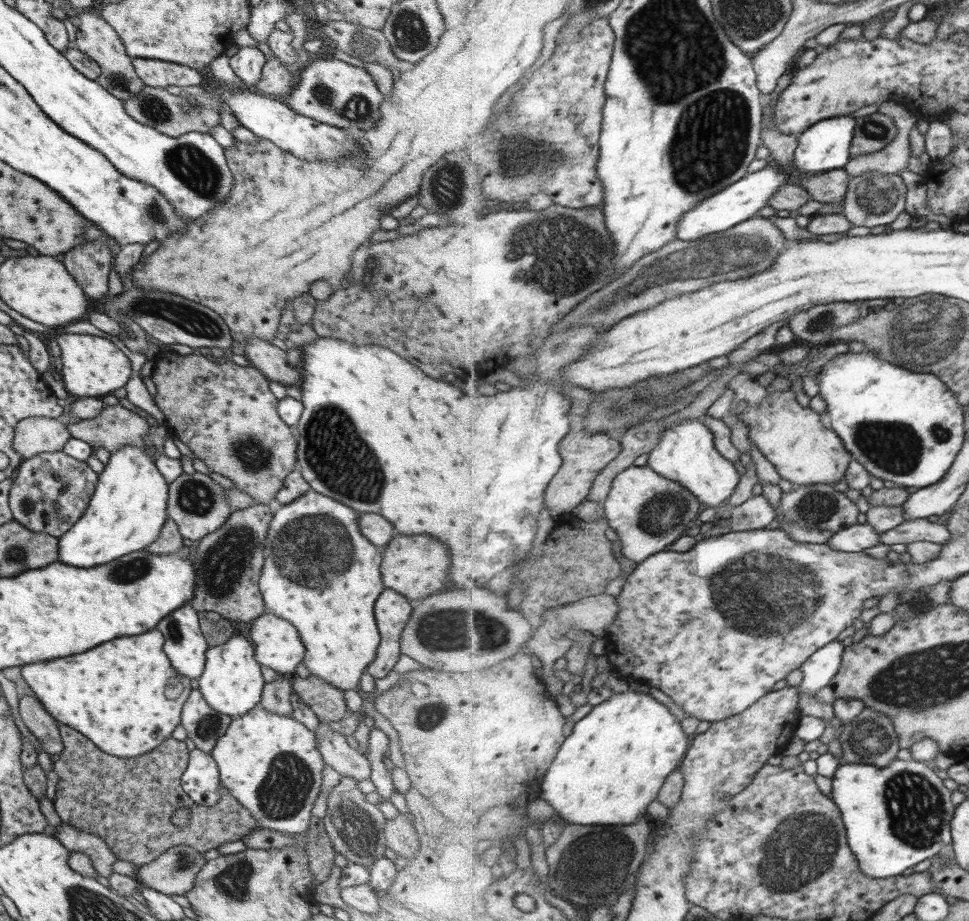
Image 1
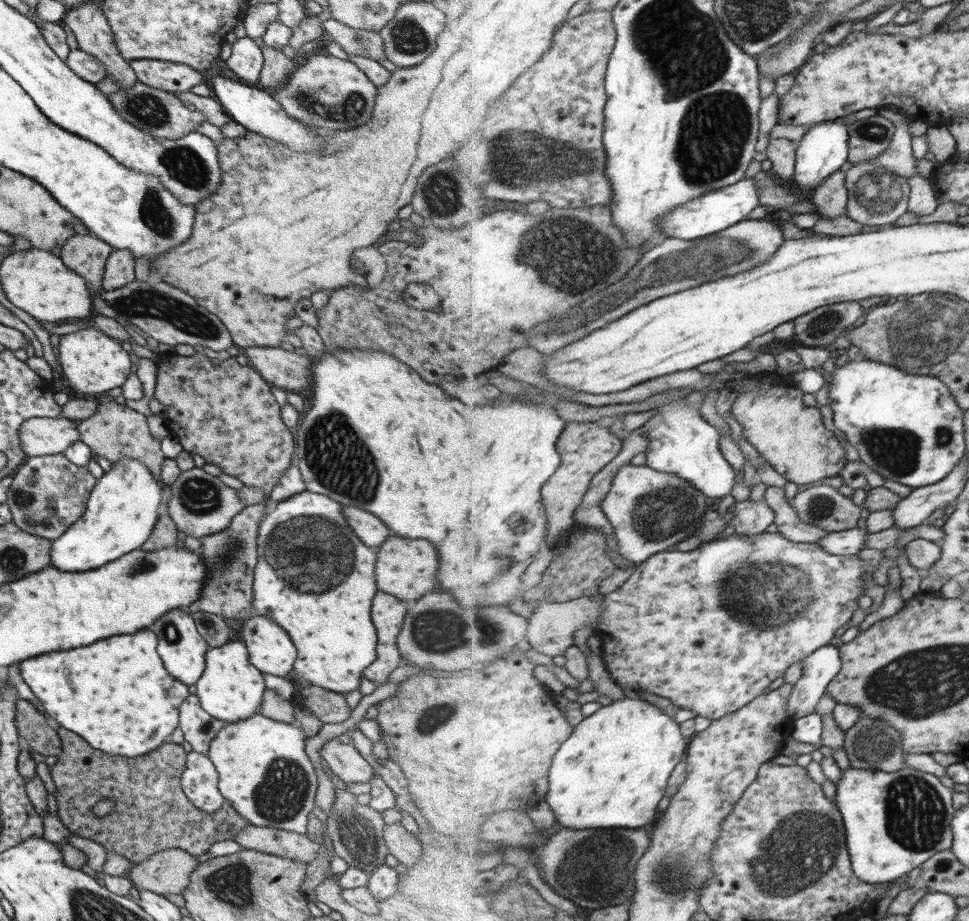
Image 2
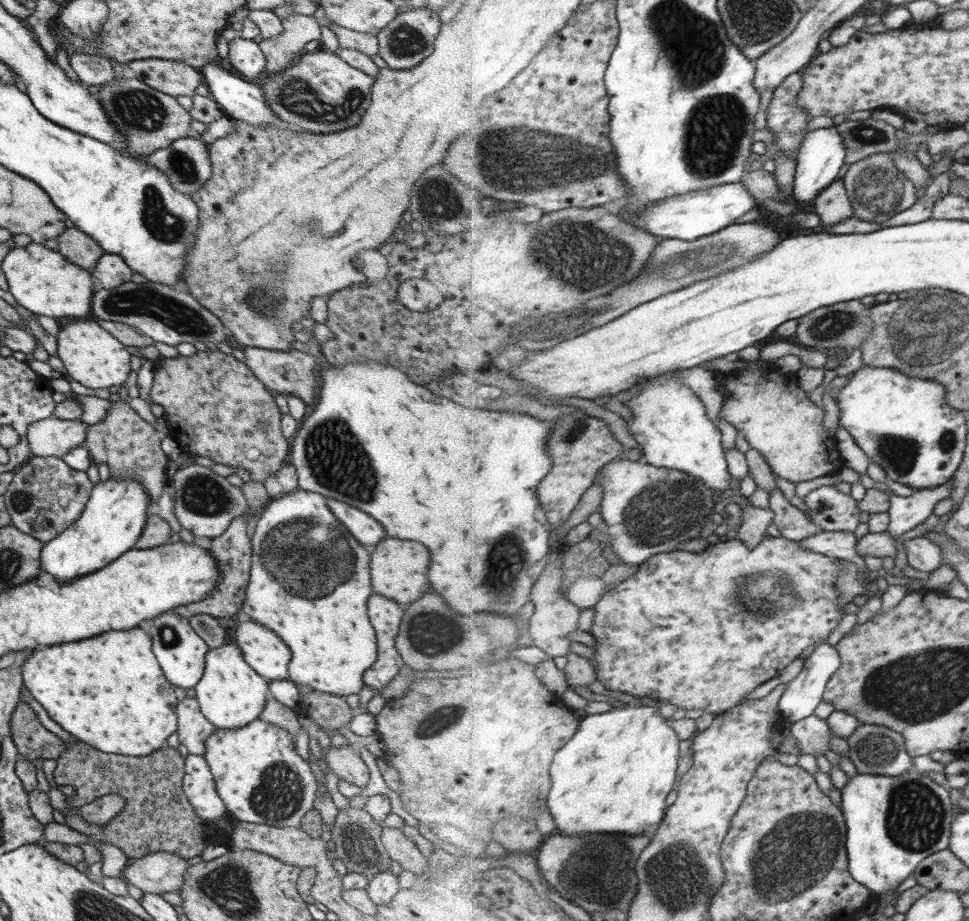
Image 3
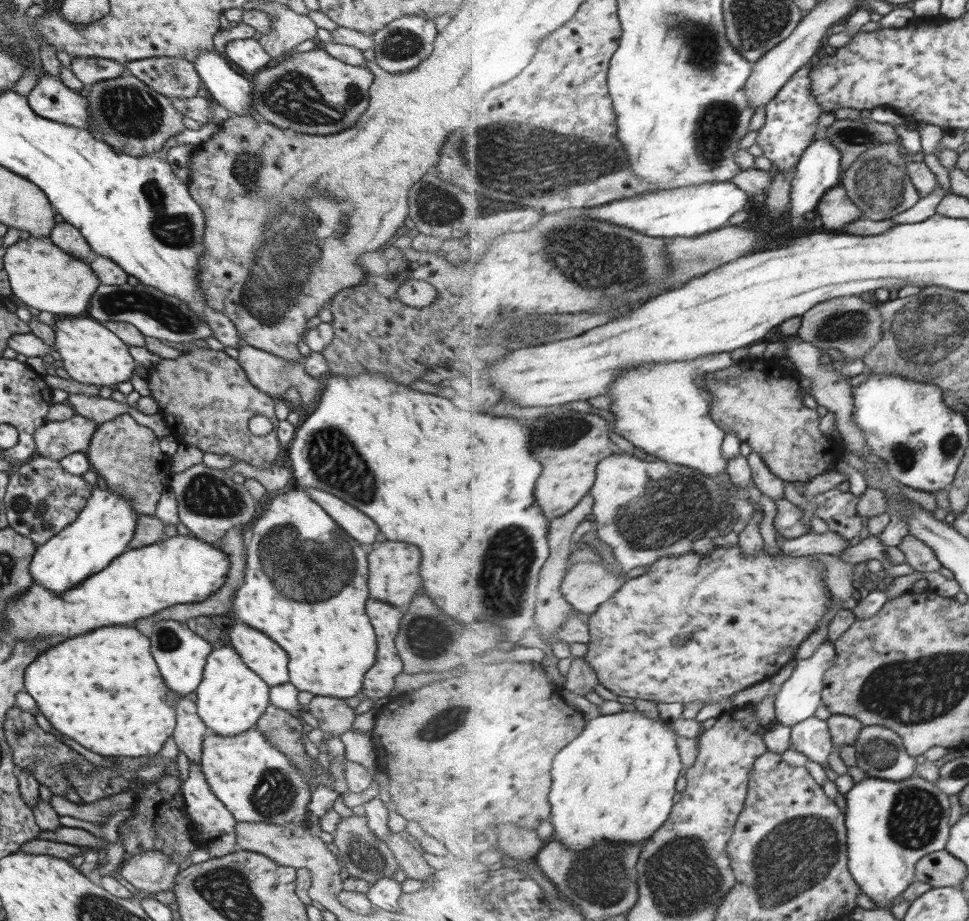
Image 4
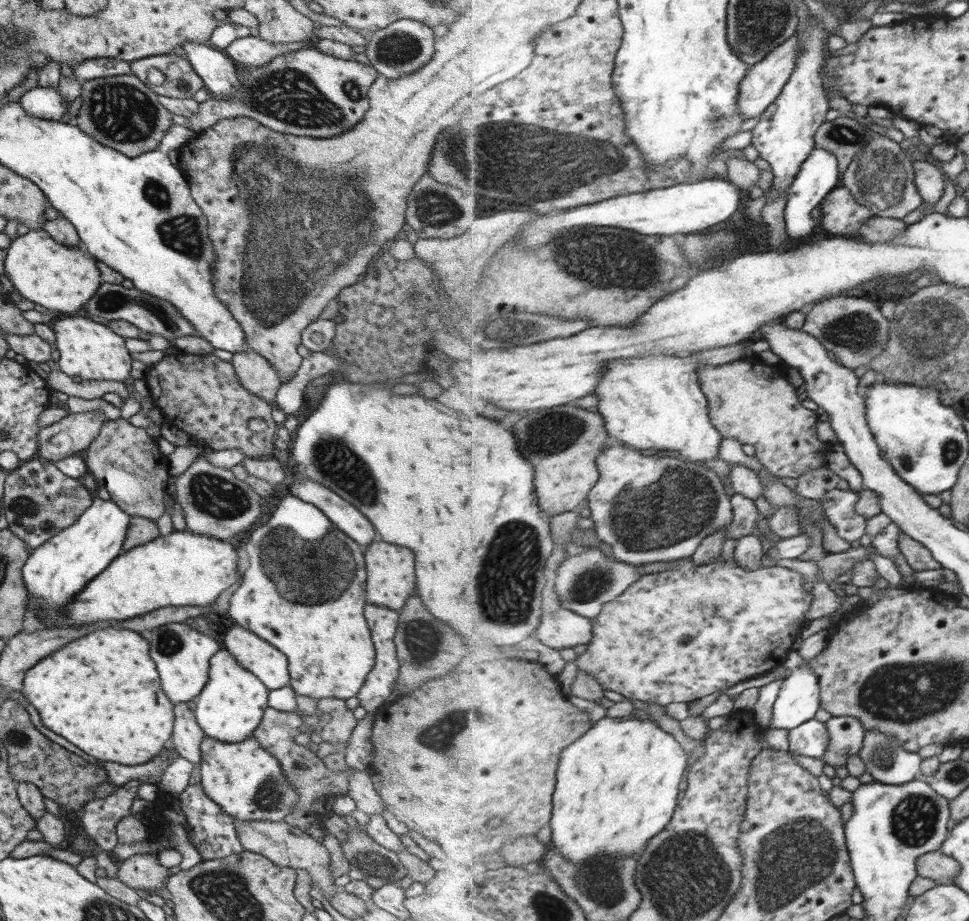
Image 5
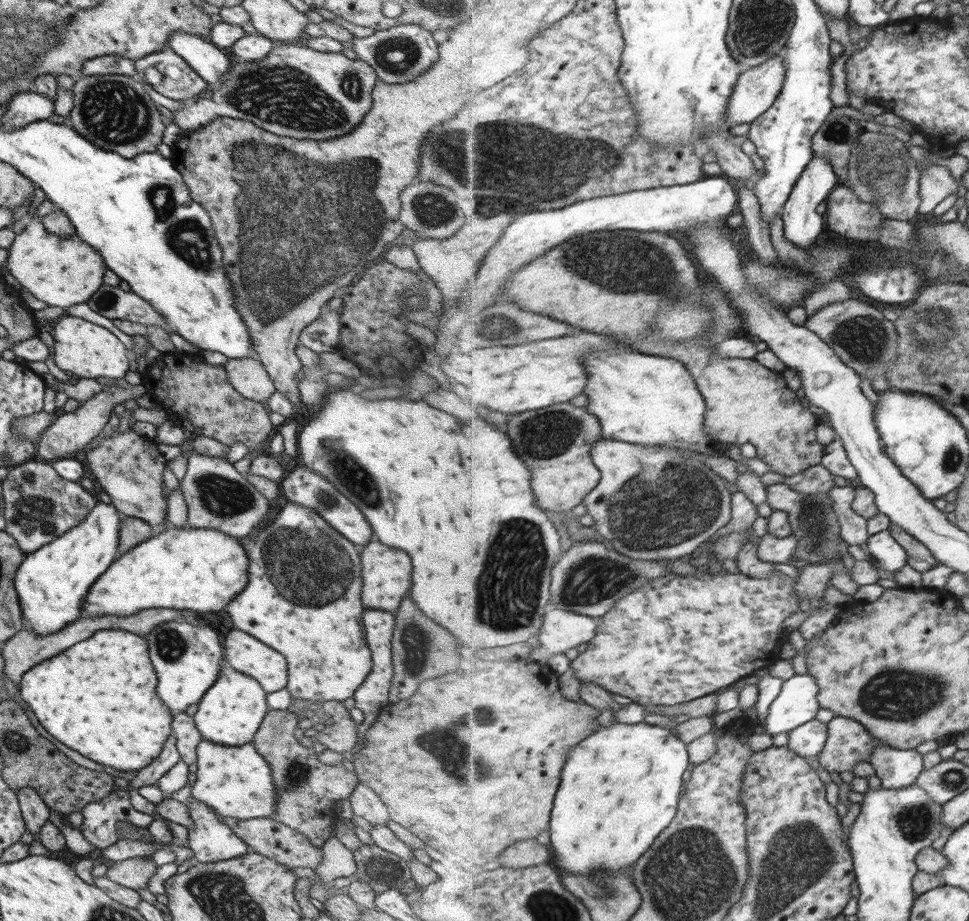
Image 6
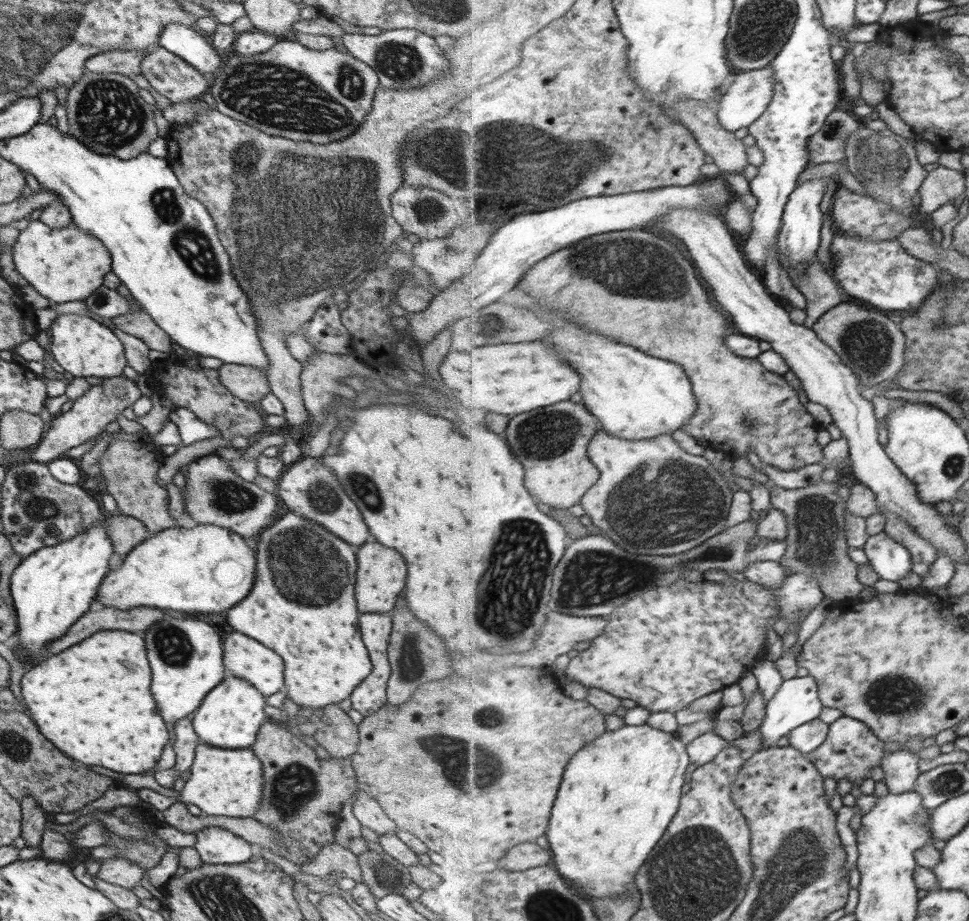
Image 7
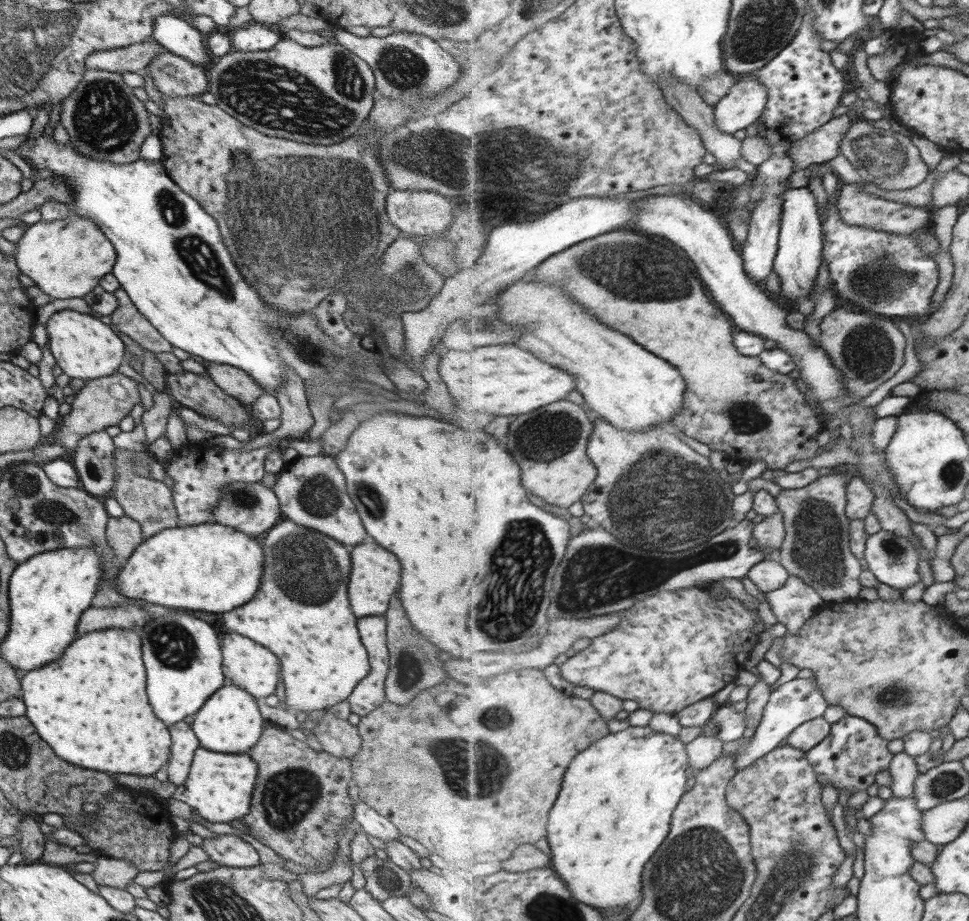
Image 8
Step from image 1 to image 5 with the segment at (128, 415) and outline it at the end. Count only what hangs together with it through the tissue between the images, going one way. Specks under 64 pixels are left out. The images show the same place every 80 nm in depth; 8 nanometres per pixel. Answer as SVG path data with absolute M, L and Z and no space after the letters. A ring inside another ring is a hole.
M128 419L107 420L86 451L85 461L97 486L107 488L112 501L125 513L155 521L164 514L166 481L170 476L169 457L160 452L157 441L148 436L144 428L133 426Z

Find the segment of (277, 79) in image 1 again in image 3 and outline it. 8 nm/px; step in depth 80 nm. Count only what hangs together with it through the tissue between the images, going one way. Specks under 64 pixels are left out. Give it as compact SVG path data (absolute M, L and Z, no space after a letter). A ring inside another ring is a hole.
M295 13L281 20L284 30L278 36L264 38L259 43L266 59L264 74L286 70L310 40L320 40L321 25L316 17Z

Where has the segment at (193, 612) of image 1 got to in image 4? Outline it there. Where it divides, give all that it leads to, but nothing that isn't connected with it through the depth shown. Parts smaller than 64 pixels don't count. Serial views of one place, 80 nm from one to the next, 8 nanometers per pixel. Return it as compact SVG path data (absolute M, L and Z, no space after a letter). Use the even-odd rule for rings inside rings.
M140 620L135 621L134 626L144 632L150 640L152 640L152 656L158 662L158 668L162 672L164 682L168 684L168 688L172 688L177 692L181 699L186 699L190 692L194 692L198 688L200 681L203 680L204 668L206 666L207 658L212 654L214 646L195 634L190 627L182 621L177 620Z

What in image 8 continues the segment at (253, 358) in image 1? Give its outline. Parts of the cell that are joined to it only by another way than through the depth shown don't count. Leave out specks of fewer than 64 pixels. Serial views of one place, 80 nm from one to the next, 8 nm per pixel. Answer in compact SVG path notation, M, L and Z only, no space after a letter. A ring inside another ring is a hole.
M211 364L206 372L226 393L250 406L265 390L245 370L230 365Z

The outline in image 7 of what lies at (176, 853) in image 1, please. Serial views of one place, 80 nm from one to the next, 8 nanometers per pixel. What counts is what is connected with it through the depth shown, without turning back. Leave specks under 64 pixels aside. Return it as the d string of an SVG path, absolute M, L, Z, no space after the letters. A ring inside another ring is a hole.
M123 856L108 858L99 861L100 871L95 877L100 877L106 882L130 889L141 884L140 880L146 873L146 869L138 866L132 859Z

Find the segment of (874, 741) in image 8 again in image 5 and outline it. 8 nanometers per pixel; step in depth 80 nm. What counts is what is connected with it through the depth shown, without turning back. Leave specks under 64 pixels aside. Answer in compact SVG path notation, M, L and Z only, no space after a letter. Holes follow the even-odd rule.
M834 716L826 723L832 735L832 742L829 753L823 760L833 767L842 766L842 764L847 766L854 756L859 760L858 755L864 748L868 732L868 728L860 718Z

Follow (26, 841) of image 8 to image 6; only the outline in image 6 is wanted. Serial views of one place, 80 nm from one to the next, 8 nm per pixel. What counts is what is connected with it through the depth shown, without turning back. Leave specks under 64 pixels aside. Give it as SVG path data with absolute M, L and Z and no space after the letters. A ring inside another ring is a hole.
M20 787L17 790L17 799L19 800L21 813L26 821L27 830L36 834L35 838L38 838L40 829L48 821L49 817L49 808L46 801L32 787Z

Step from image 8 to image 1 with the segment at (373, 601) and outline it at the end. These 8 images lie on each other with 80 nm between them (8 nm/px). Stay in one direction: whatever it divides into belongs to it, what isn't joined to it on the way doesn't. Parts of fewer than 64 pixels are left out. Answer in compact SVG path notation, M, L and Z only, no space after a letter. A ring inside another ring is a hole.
M396 534L387 544L381 562L382 580L386 589L394 589L397 593L409 598L413 603L441 592L448 586L448 548L442 542L434 542L432 536L406 536Z

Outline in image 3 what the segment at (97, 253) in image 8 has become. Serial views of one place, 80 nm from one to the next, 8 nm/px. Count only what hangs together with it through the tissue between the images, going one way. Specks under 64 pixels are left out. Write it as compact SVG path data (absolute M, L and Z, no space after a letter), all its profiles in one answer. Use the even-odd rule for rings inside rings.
M38 242L29 243L26 247L12 247L4 257L1 268L8 283L8 292L18 305L33 314L54 319L66 316L79 319L91 314L91 301L98 287L93 274L68 262L58 251Z

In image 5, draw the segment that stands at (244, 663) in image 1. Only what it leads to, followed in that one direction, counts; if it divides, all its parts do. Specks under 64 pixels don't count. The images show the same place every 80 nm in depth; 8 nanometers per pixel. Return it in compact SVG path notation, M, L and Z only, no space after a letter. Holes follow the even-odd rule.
M220 650L211 658L210 678L194 700L196 720L206 737L222 742L242 742L250 737L269 708L269 688L252 672L244 670L228 650Z

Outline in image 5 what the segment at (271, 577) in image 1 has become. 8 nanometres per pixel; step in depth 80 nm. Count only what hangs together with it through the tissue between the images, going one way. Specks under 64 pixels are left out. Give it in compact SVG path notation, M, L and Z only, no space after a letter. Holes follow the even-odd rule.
M289 493L276 504L268 522L254 528L244 550L250 566L242 575L240 587L231 596L228 610L236 625L260 636L286 656L289 685L296 696L318 700L333 697L344 701L356 697L375 666L376 655L364 616L367 605L364 548L348 538L317 506Z

